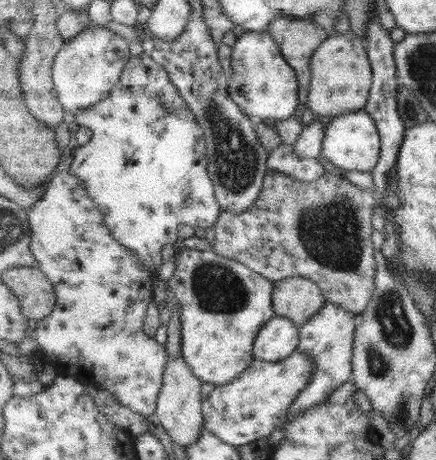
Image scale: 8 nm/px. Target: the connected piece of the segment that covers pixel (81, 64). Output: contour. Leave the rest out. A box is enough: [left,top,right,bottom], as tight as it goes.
[54,25,132,116]

